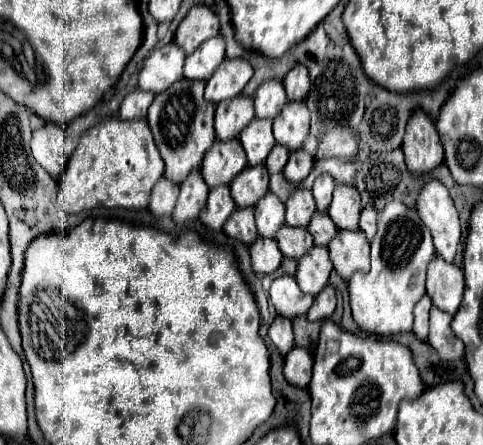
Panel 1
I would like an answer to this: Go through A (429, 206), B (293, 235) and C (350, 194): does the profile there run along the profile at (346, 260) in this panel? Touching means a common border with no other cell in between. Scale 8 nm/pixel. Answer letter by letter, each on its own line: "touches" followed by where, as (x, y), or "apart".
A: apart
B: apart
C: touches (347, 229)

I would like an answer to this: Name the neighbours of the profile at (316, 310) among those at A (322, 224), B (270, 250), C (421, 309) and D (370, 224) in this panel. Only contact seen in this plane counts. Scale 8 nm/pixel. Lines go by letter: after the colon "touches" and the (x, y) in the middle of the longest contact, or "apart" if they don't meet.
A: apart
B: apart
C: apart
D: apart

